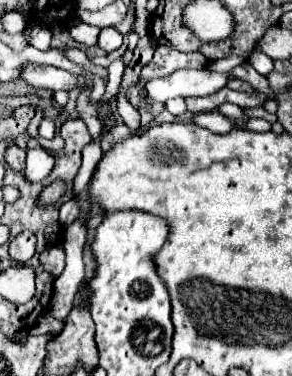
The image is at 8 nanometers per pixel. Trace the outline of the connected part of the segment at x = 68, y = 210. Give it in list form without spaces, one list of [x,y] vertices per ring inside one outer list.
[[[75,197],[64,203],[59,210],[59,223],[65,227],[69,226],[78,217],[80,212],[79,207],[79,197]]]

